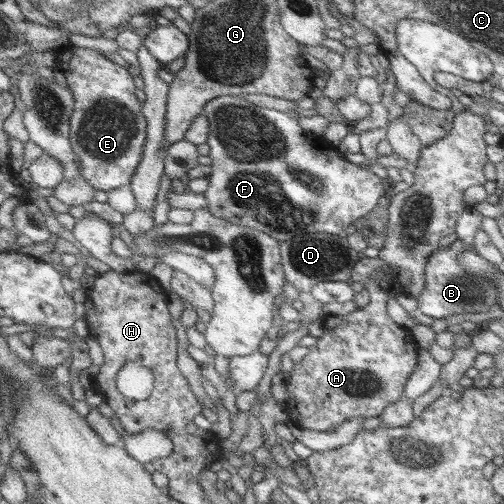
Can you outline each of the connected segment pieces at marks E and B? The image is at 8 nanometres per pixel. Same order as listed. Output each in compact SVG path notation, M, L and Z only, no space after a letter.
M68 44L57 50L57 54L58 68L73 94L69 142L75 160L82 166L82 178L95 191L106 193L129 185L146 143L146 118L136 97L132 75L93 49Z
M456 239L450 248L442 248L435 251L426 262L424 275L426 286L417 300L418 310L430 318L445 319L453 314L470 314L470 312L488 312L497 309L499 306L499 290L495 284L484 275L470 275L464 272L464 268L458 264L458 257L464 251L473 249L472 245Z

